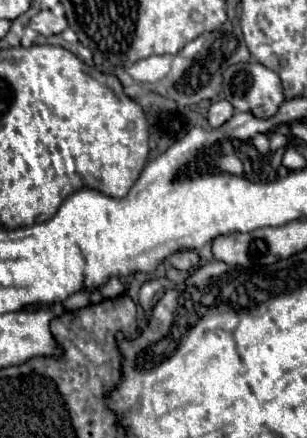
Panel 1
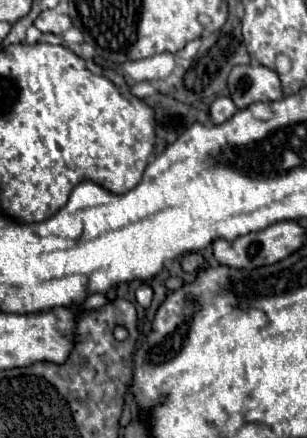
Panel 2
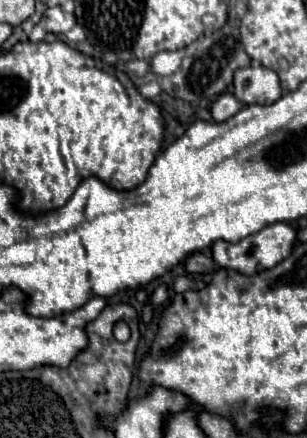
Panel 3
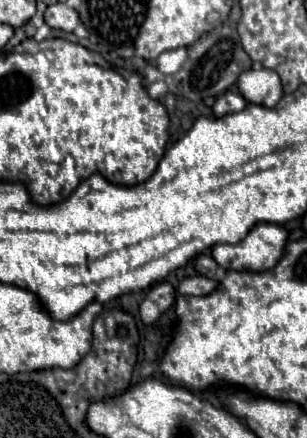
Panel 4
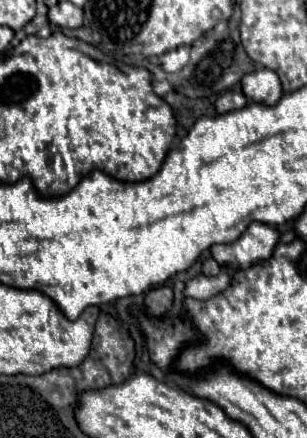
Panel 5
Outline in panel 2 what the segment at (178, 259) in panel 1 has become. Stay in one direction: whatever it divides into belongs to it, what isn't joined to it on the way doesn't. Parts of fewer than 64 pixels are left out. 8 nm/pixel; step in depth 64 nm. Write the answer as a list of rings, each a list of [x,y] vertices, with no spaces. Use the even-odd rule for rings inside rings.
[[[190,252],[190,254],[184,254],[180,258],[180,266],[182,266],[184,272],[196,272],[198,268],[204,266],[204,258],[198,252]]]

